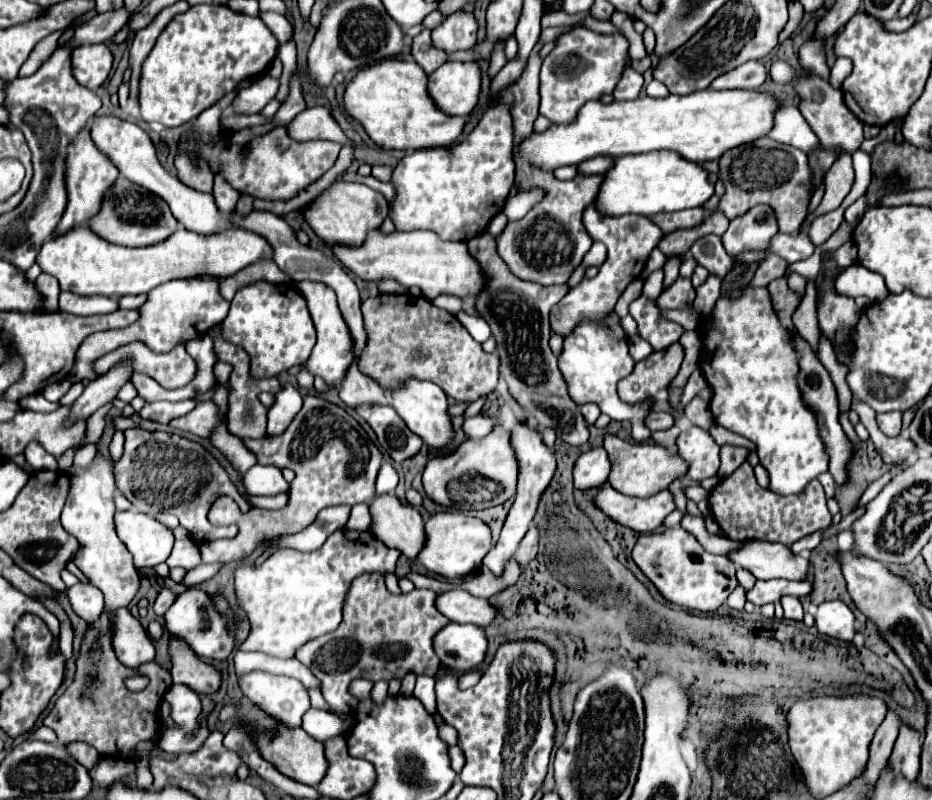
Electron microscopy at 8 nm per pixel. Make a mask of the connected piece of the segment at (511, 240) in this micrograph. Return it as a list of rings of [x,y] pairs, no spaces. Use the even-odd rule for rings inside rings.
[[[519,169],[515,181],[521,185],[521,191],[531,187],[543,187],[547,195],[521,221],[509,223],[505,231],[497,237],[499,257],[507,263],[509,271],[523,281],[539,285],[563,285],[593,245],[593,239],[587,235],[581,223],[581,215],[585,207],[593,203],[603,177],[577,175],[571,181],[559,181],[553,177],[553,173],[543,169]]]

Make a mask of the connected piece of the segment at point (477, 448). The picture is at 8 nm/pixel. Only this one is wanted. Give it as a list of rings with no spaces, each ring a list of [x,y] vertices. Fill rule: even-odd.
[[[497,425],[483,439],[467,439],[461,445],[453,447],[445,455],[433,457],[423,473],[423,487],[427,495],[445,507],[455,503],[455,509],[483,509],[491,505],[505,503],[515,495],[519,465],[515,459],[515,451],[511,447],[511,431]],[[457,479],[457,497],[451,499],[449,485]]]

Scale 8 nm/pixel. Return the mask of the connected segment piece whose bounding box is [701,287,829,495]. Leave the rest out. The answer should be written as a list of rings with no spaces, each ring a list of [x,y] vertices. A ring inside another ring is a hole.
[[[745,287],[743,297],[731,301],[729,297],[721,297],[711,313],[713,317],[713,331],[703,335],[703,357],[701,359],[707,367],[703,369],[705,379],[713,391],[711,399],[711,413],[715,417],[715,423],[751,439],[757,445],[759,461],[771,475],[771,485],[775,493],[781,495],[793,495],[801,493],[805,485],[815,479],[819,473],[827,471],[829,457],[825,453],[825,445],[817,431],[817,419],[815,415],[803,407],[801,393],[797,389],[797,361],[793,357],[793,351],[787,341],[787,331],[779,323],[771,299],[767,295],[767,289],[749,289]]]

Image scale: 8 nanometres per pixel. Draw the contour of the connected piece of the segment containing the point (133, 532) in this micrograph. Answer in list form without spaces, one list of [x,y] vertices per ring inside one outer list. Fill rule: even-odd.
[[[121,511],[115,515],[115,531],[121,543],[133,555],[137,569],[163,563],[173,547],[173,533],[151,515],[137,511]]]

